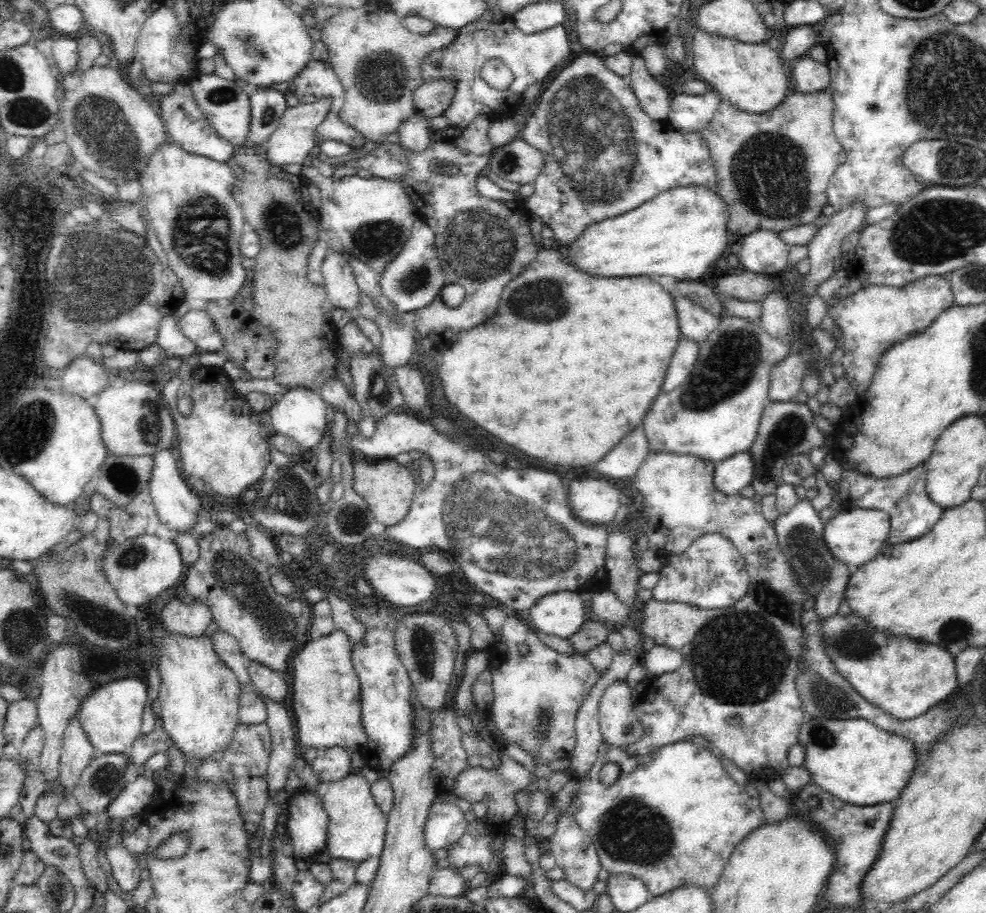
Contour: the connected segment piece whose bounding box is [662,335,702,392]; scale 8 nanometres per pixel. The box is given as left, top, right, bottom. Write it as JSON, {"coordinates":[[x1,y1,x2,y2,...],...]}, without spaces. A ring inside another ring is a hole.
{"coordinates":[[681,335,676,347,676,354,674,354,674,358,670,362,670,368,668,368,664,386,662,386,664,392,670,392,678,388,686,380,692,366,696,364,699,358,698,350,700,350,701,345]]}

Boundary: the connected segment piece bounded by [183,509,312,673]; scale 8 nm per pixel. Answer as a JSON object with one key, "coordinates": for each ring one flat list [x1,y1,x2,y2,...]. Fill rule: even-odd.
{"coordinates":[[201,509,190,534,196,537,200,550,197,562,184,574,186,593,210,608,218,630,232,636,247,659,284,673,292,654,311,641,311,605,299,595,292,600,275,591,269,566,252,556,246,533,236,534,229,526,214,524]]}

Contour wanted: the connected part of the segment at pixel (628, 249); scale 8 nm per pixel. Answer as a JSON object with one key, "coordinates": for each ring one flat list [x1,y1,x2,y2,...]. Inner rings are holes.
{"coordinates":[[692,184,664,190,628,213,590,224,576,240,563,247,562,253,572,266,592,276,624,278,655,274,673,276,679,281,699,281,720,256,731,250,731,234,727,228,728,209,717,191]]}

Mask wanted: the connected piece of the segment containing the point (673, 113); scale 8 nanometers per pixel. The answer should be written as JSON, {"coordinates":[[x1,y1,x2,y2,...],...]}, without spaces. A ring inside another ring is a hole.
{"coordinates":[[713,89,698,96,678,94,671,101,667,121,682,134,698,132,710,123,721,101]]}

